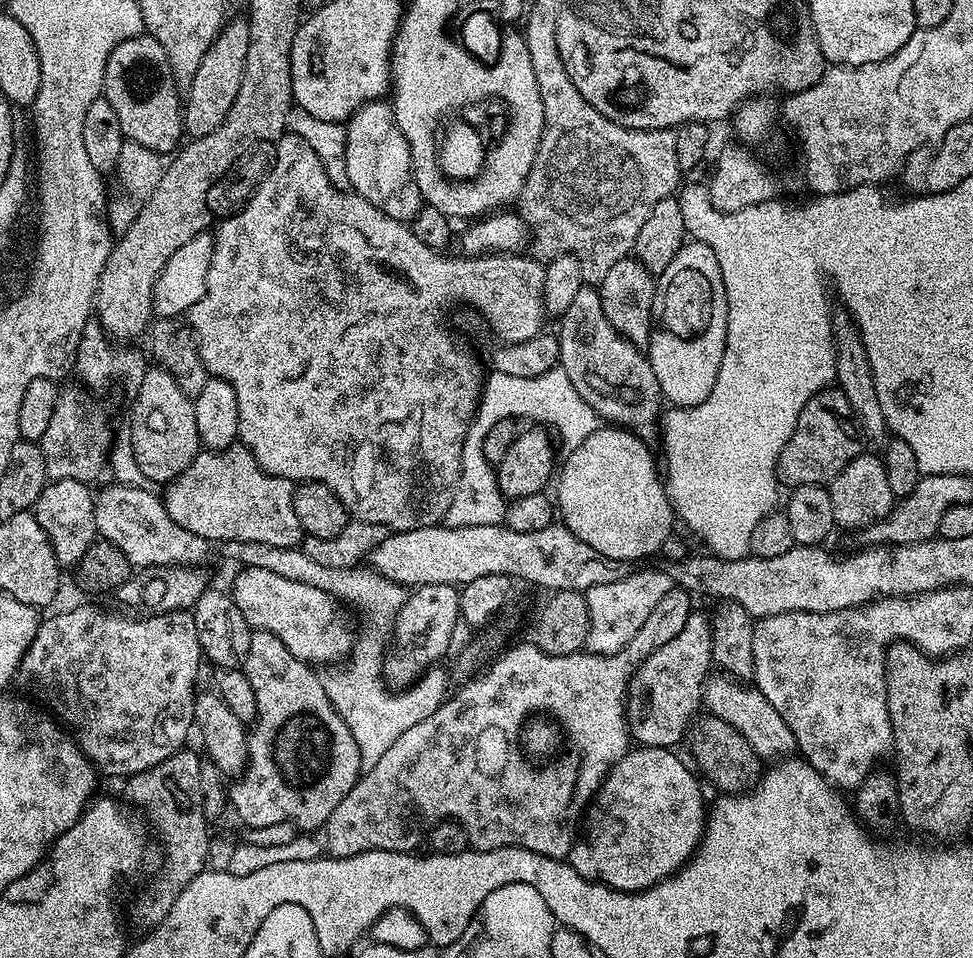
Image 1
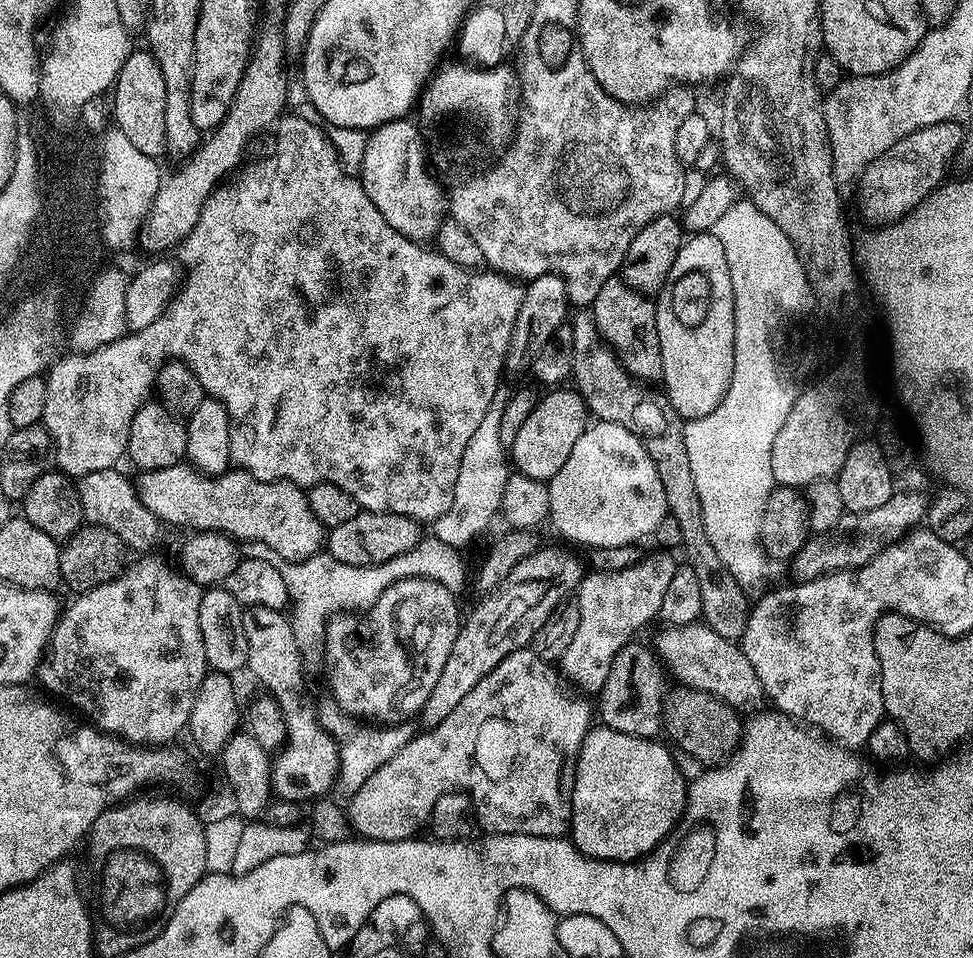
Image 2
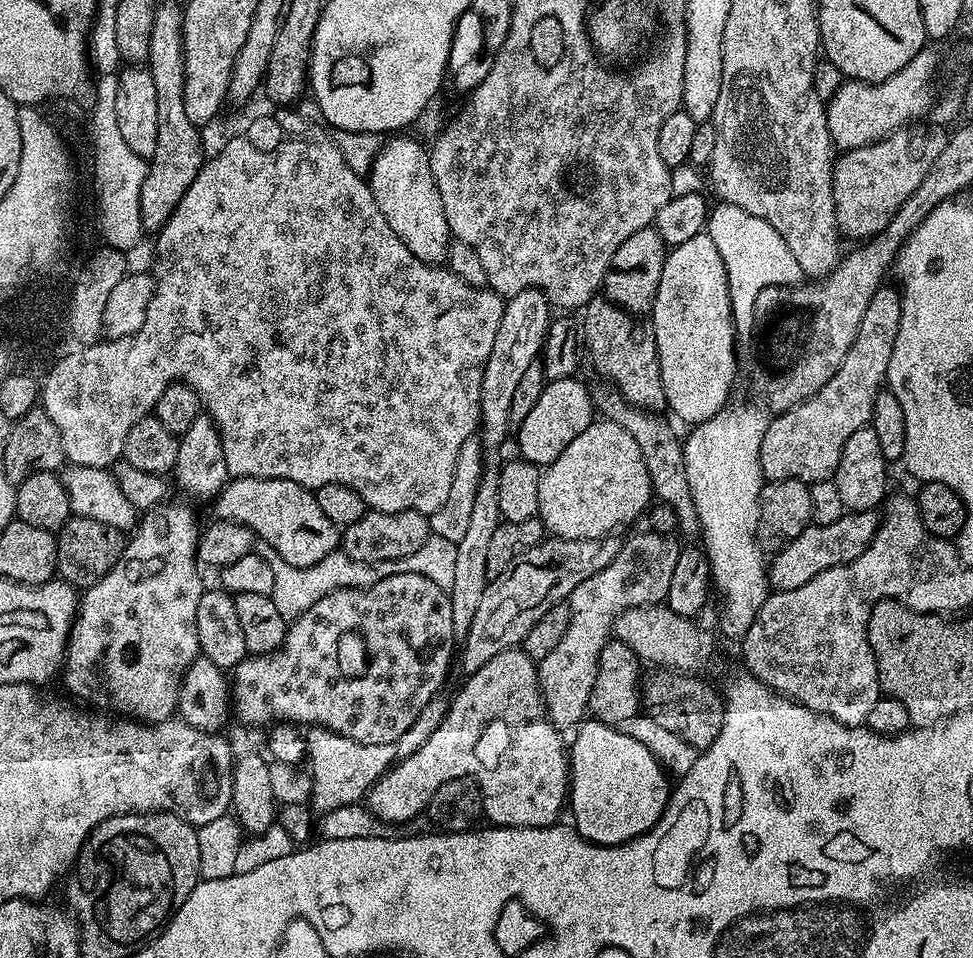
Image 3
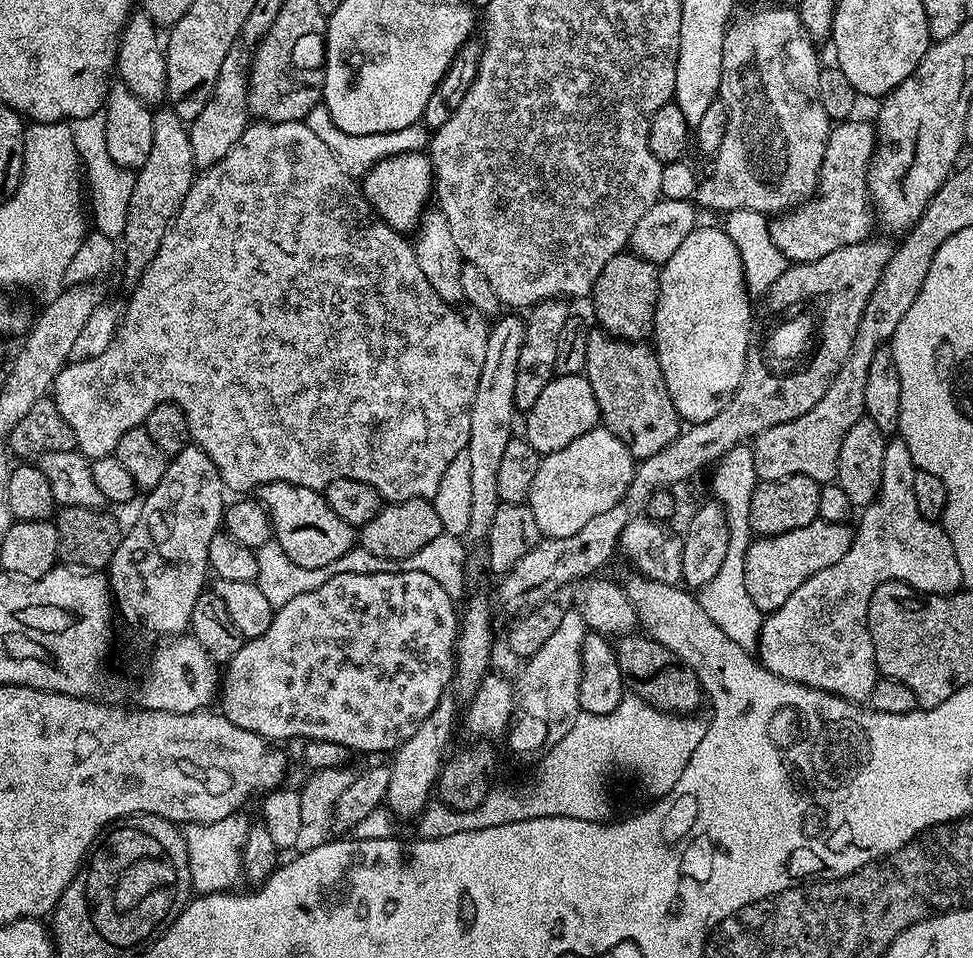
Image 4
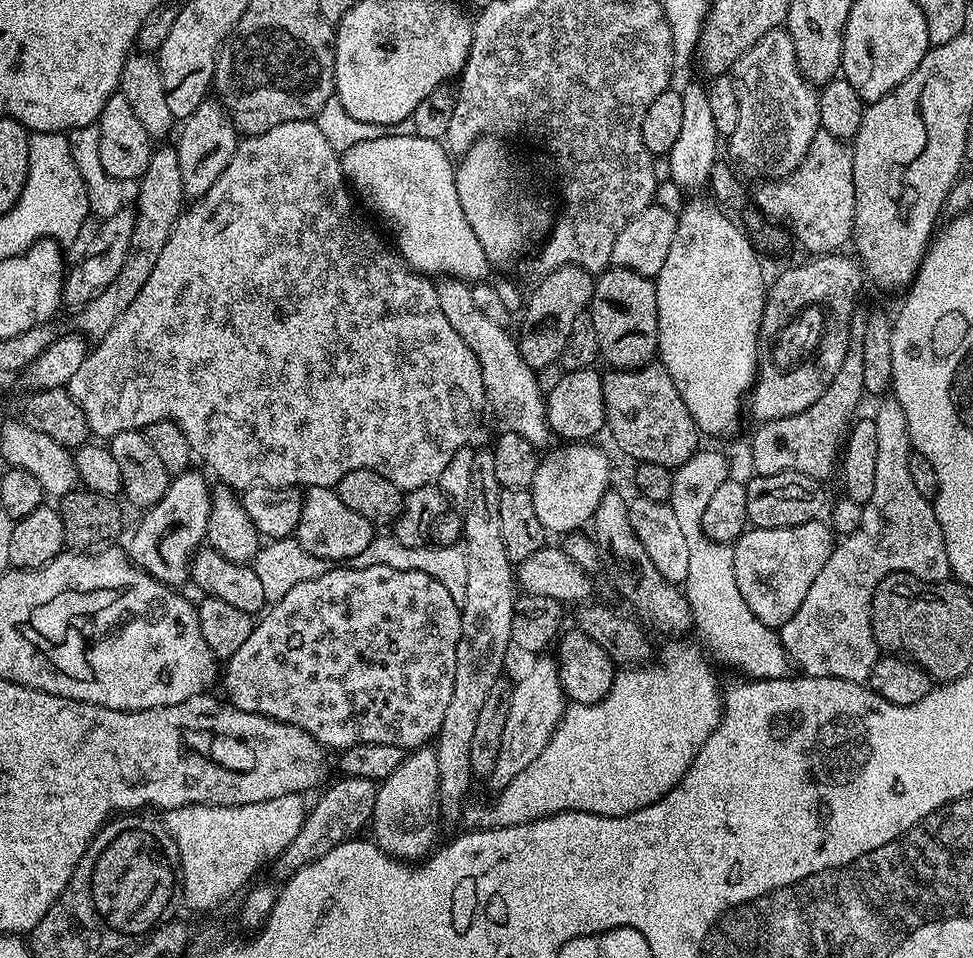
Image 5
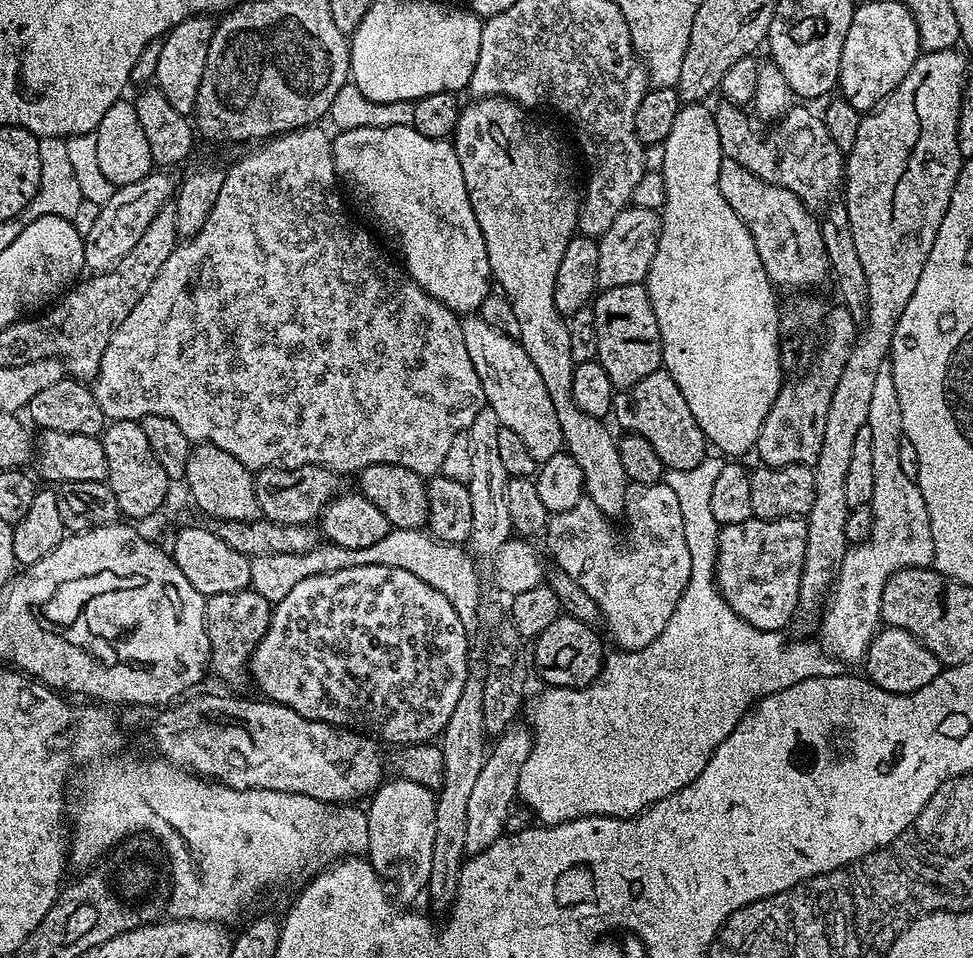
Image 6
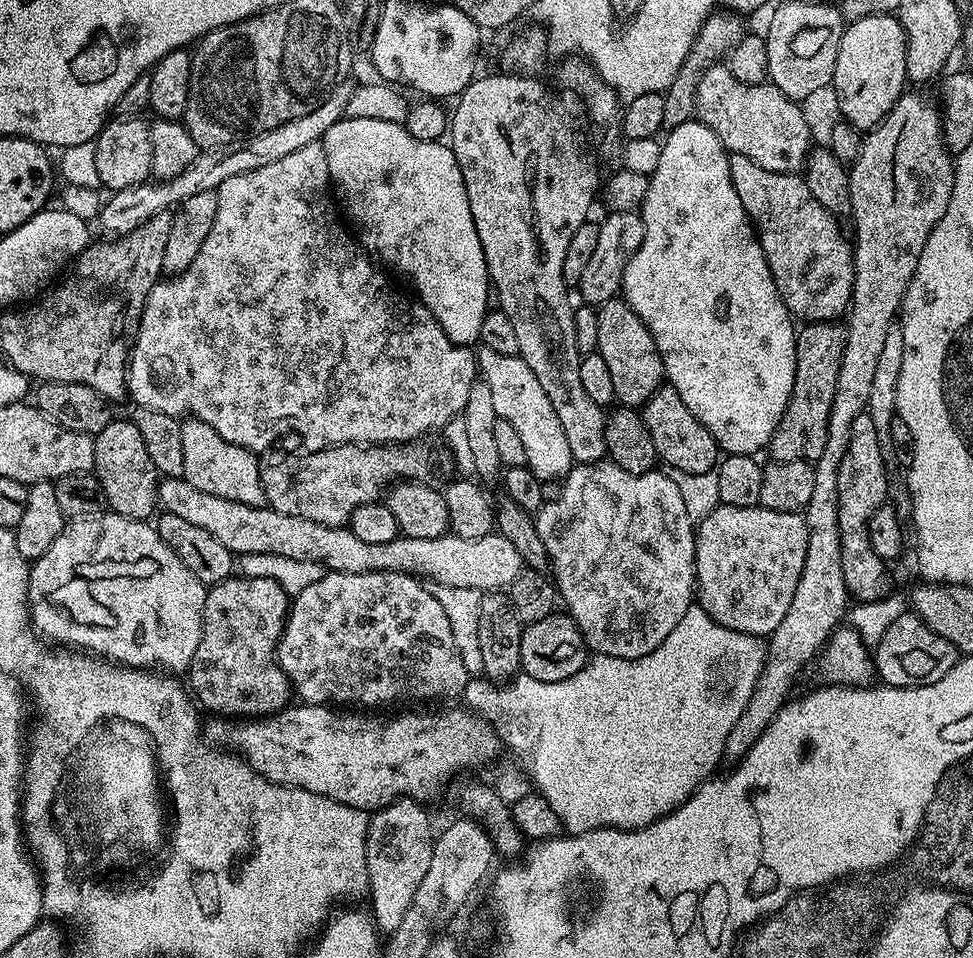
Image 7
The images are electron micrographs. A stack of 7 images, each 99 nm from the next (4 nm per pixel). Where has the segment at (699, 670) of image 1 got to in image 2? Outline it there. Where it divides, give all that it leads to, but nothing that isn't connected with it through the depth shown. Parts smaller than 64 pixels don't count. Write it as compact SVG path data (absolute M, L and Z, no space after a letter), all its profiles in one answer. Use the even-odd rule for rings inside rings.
M633 642L622 646L610 666L610 674L606 674L606 682L598 693L600 708L598 704L598 720L605 728L613 728L622 734L631 736L646 736L656 738L661 735L664 723L664 701L666 699L666 687L664 688L664 674L666 668L659 655L651 647L648 648L641 642Z

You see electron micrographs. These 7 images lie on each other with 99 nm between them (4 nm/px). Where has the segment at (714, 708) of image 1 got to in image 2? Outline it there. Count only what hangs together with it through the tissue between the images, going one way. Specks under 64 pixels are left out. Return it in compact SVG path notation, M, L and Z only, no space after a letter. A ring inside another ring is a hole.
M697 622L678 628L667 627L657 638L654 648L683 687L702 690L737 710L756 708L765 703L764 688L758 682L758 674L754 674L754 666L750 666L743 648L739 643L714 634L708 624Z

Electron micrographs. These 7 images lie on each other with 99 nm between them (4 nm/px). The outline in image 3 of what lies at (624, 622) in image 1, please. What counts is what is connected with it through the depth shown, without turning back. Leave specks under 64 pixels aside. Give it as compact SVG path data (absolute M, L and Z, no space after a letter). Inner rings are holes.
M643 531L625 539L614 560L601 572L586 578L567 598L566 634L562 634L558 646L536 665L536 683L547 719L561 730L575 729L585 719L592 689L590 662L595 661L602 646L608 644L612 621L628 608L660 604L670 590L670 578L674 578L674 565L678 563L681 545L675 544L671 535Z

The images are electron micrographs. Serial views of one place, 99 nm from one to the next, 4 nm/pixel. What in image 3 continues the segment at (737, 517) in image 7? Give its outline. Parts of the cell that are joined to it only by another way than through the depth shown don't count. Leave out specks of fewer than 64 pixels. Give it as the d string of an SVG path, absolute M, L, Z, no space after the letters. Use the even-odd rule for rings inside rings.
M845 511L838 522L830 522L830 526L809 524L794 542L790 542L783 550L775 553L767 565L769 585L775 591L798 590L798 586L806 586L810 578L822 574L822 570L830 570L834 566L842 566L854 562L858 554L862 554L870 546L874 534L880 529L882 516L879 511L850 512Z

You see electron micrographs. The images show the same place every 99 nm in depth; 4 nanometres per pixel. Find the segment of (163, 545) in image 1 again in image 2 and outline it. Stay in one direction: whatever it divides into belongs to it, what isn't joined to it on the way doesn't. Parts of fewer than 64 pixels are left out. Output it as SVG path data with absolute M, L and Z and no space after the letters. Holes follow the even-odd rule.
M116 468L106 470L94 470L94 474L86 474L79 477L78 487L80 501L84 511L84 519L87 523L97 524L106 530L114 530L118 538L124 543L125 549L132 548L136 554L148 554L152 547L160 540L161 521L140 501L136 493L136 485L131 479L120 473Z

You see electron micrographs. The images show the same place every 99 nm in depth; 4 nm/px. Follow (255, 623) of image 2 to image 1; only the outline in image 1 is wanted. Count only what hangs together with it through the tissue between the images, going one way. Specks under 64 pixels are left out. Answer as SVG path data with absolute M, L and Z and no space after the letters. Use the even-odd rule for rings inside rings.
M253 631L242 671L250 678L250 686L254 686L256 719L248 733L248 766L233 783L237 784L230 788L231 811L236 811L237 818L248 828L272 828L275 824L292 823L300 830L323 829L338 802L354 790L362 775L354 735L326 696L317 669L294 658L274 634Z

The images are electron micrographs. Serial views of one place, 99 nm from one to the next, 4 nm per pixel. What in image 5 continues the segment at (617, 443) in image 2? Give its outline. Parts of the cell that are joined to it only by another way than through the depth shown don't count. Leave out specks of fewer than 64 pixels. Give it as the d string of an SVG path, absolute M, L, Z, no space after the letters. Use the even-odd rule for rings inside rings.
M570 442L541 457L529 492L545 531L559 534L579 531L582 524L587 525L591 521L598 502L609 491L610 462L594 445L590 442Z

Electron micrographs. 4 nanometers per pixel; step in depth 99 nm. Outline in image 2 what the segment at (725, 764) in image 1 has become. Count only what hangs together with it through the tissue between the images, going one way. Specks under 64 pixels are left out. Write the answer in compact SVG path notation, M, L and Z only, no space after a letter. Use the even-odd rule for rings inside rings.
M683 686L667 693L664 701L663 731L668 732L667 739L677 749L681 748L686 755L700 766L720 766L732 756L740 746L742 739L741 713L718 698L706 694L702 690L694 690Z

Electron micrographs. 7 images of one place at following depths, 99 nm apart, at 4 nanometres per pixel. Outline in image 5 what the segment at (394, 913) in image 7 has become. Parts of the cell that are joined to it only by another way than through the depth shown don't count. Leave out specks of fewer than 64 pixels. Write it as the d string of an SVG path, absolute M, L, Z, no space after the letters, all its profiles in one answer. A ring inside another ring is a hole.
M435 747L409 751L394 774L379 781L370 821L371 839L383 852L405 862L416 862L433 851L437 843L436 820L440 819L440 775Z

